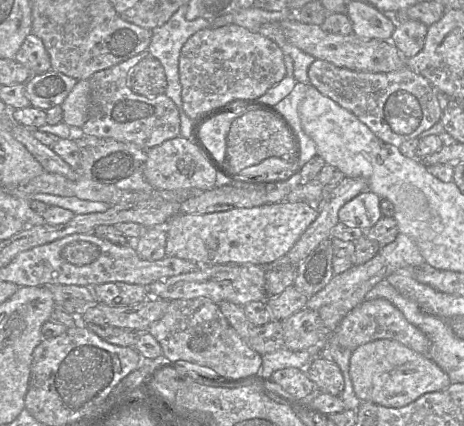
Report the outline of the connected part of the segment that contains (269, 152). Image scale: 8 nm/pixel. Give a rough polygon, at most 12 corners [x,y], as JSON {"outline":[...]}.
{"outline":[[247,109],[226,136],[224,166],[236,177],[270,158],[287,158],[283,123]]}

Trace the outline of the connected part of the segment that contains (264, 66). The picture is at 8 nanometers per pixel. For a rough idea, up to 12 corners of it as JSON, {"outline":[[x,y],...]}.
{"outline":[[235,24],[196,32],[179,58],[191,120],[257,99],[281,48]]}

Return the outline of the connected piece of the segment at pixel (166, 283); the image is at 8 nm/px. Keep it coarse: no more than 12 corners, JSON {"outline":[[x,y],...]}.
{"outline":[[199,266],[151,283],[150,297],[266,301],[265,270]]}

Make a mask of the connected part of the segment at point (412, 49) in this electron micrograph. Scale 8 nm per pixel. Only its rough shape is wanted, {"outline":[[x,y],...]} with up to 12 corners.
{"outline":[[408,19],[390,42],[405,59],[422,50],[427,26]]}

